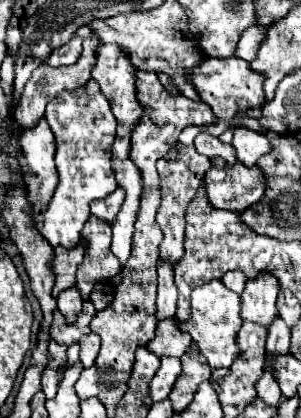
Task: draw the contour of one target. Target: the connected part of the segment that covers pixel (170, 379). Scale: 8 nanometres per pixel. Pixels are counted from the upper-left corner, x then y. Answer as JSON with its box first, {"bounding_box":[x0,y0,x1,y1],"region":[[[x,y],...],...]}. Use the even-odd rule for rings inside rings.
{"bounding_box":[150,358,180,402],"region":[[[162,358],[162,364],[158,368],[158,372],[154,374],[152,382],[150,382],[150,398],[152,402],[160,402],[160,400],[166,400],[170,390],[172,390],[172,384],[176,382],[176,378],[180,376],[180,360],[178,358]]]}

